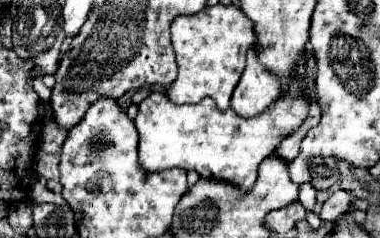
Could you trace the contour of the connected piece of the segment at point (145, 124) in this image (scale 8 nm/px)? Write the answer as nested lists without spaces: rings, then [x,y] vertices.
[[[303,66],[295,68],[295,78],[289,82],[285,90],[281,90],[279,98],[265,110],[265,114],[257,114],[255,118],[239,118],[235,110],[219,110],[215,106],[215,100],[203,98],[197,104],[175,104],[167,98],[165,92],[151,92],[141,104],[139,114],[135,118],[135,126],[139,132],[139,164],[145,170],[165,170],[165,168],[181,168],[185,172],[195,170],[201,178],[215,178],[221,182],[235,184],[241,192],[249,192],[257,180],[257,168],[259,164],[275,152],[279,142],[293,134],[309,112],[309,102],[313,96],[307,96],[305,82],[303,82],[305,70]]]

